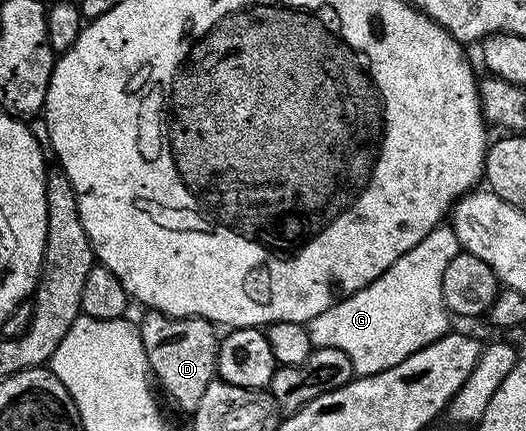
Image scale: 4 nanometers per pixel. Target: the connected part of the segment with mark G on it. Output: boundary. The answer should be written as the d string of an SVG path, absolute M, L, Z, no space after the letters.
M441 225L426 233L414 249L402 253L369 287L337 298L326 313L318 313L307 323L313 348L342 349L357 376L373 375L394 369L398 361L406 361L418 349L449 334L450 314L443 303L442 275L461 251L451 226Z

